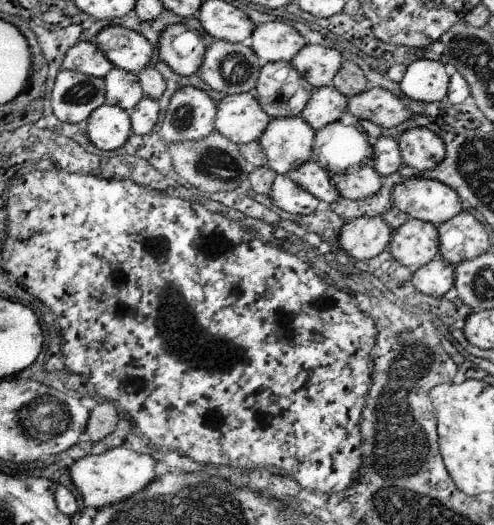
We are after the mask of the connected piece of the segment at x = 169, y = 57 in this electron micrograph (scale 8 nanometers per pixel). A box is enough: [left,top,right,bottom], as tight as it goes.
[159,23,206,76]

